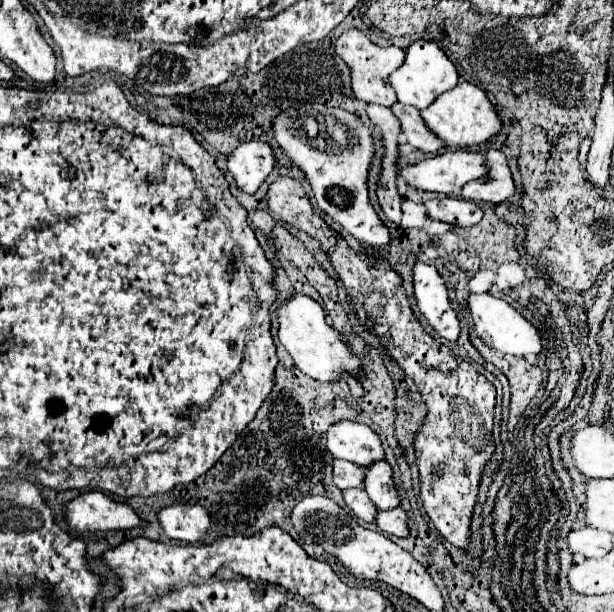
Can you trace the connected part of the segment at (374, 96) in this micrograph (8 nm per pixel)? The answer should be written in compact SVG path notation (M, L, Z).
M350 29L350 31L342 33L340 39L336 41L336 53L352 69L352 89L354 89L356 99L366 101L366 103L384 105L384 107L392 107L398 101L396 91L392 87L388 87L388 77L394 69L398 69L398 65L404 63L406 55L400 47L394 47L394 45L378 47L360 29Z

